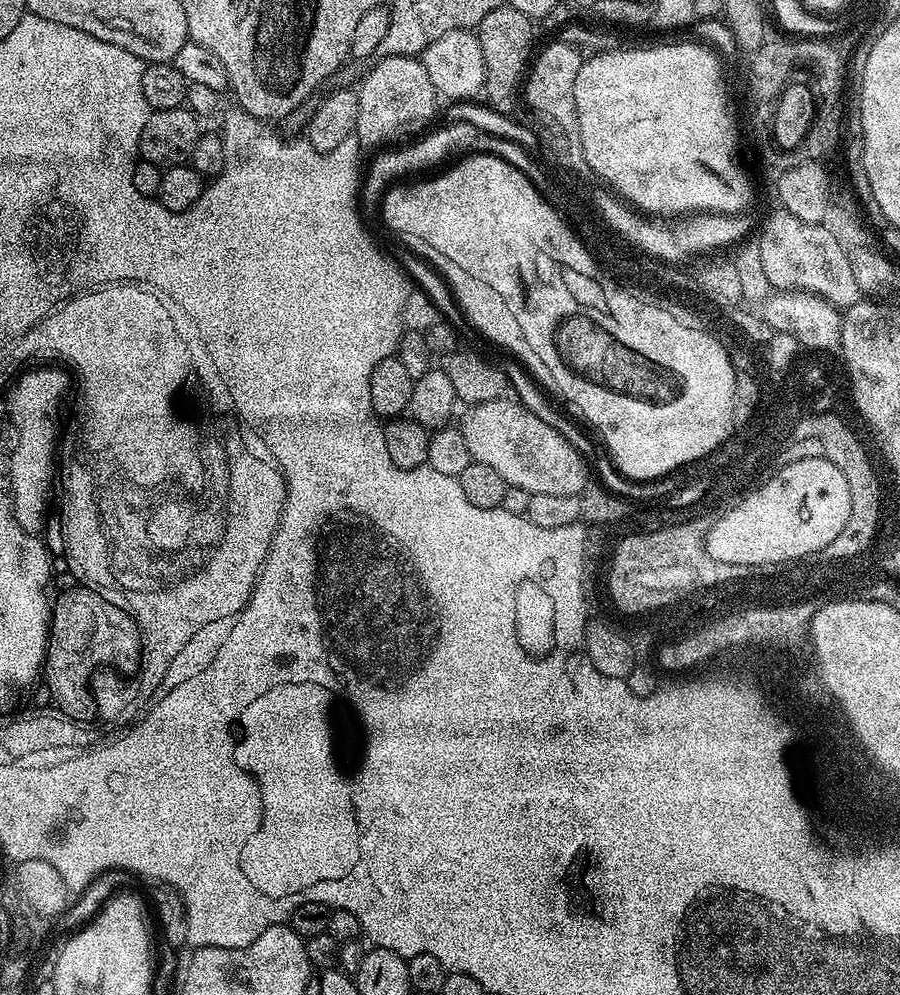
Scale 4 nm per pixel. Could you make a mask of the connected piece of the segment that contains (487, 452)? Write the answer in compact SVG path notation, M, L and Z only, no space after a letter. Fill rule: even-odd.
M501 398L473 404L465 411L468 413L464 416L462 431L466 438L466 446L470 446L472 459L486 462L486 466L494 466L494 470L498 470L498 474L502 474L504 481L513 488L521 488L527 492L537 492L538 494L580 496L586 483L585 461L572 449L570 442L566 442L566 438L562 438L562 434L558 434L558 430L554 430L546 422L542 422L542 418L535 416L529 408L524 407L515 399L512 399L513 401L508 399Z

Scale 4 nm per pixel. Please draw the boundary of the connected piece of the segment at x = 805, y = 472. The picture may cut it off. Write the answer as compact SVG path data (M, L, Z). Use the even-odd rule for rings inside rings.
M806 457L778 470L726 513L708 532L707 547L724 563L759 566L802 559L830 545L850 516L850 486L829 460Z

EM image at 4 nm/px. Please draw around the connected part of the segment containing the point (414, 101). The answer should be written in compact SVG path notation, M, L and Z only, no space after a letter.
M386 56L376 63L378 64L356 90L358 121L355 123L354 136L366 150L395 143L405 132L419 135L419 131L433 120L436 114L436 100L438 101L437 90L421 59L413 56Z

